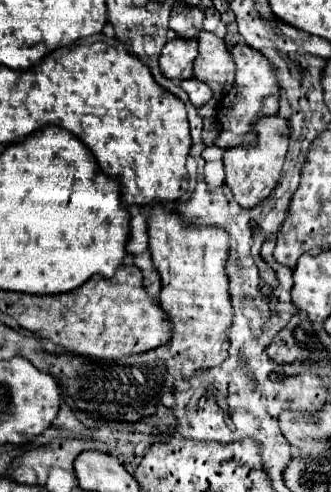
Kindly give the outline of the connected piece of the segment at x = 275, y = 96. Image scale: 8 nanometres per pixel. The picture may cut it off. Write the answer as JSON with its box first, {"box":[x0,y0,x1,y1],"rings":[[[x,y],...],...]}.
{"box":[214,45,282,149],"rings":[[[236,45],[232,49],[232,57],[236,61],[236,81],[232,89],[220,99],[216,111],[216,123],[220,127],[220,135],[214,143],[224,149],[236,147],[240,143],[254,143],[256,137],[250,131],[252,121],[262,115],[274,115],[278,111],[278,101],[282,91],[278,85],[278,69],[270,65],[270,61],[260,51],[248,45]]]}

